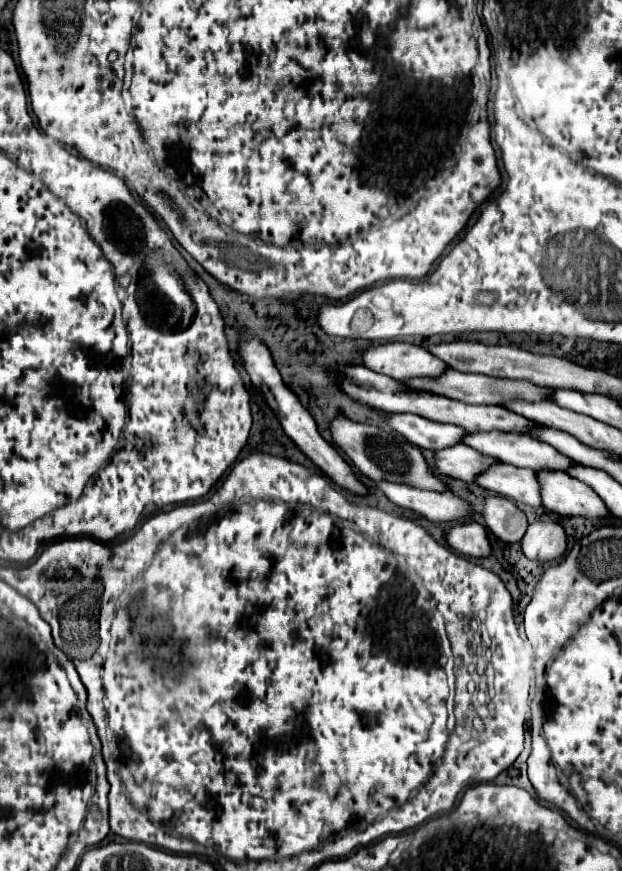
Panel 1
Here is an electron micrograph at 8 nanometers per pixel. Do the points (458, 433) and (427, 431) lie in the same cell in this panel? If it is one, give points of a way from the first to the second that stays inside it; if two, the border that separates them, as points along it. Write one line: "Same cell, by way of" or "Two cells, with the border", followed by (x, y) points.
Same cell, by way of (442, 433)

